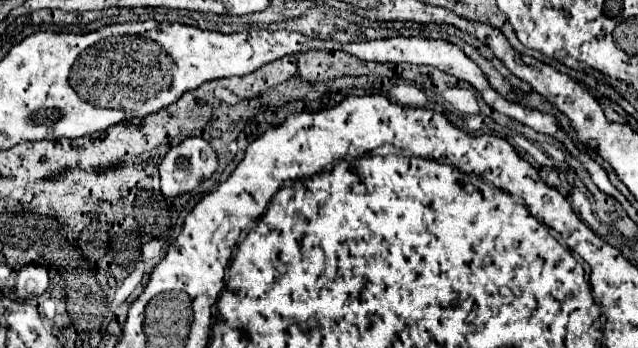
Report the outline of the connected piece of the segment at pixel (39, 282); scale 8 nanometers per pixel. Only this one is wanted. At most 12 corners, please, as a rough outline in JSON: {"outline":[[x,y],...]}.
{"outline":[[27,265],[17,275],[17,295],[41,295],[49,271]]}

